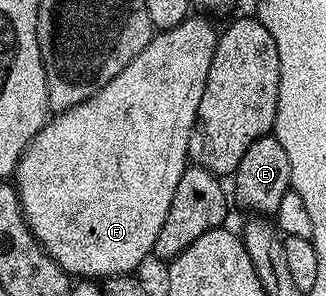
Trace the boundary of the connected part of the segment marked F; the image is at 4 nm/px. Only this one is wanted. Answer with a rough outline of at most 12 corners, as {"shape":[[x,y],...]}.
{"shape":[[219,27],[159,30],[16,171],[71,276],[134,274],[184,176]]}

